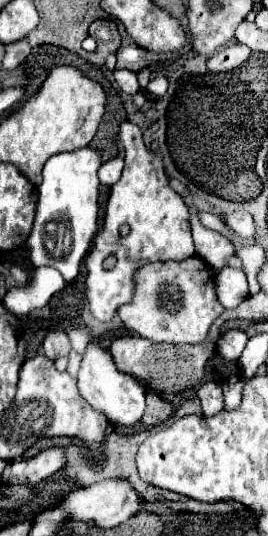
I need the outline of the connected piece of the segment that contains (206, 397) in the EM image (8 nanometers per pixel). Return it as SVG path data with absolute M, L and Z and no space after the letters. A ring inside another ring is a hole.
M204 383L198 389L198 397L202 401L204 415L216 415L220 409L224 409L224 395L220 383Z

